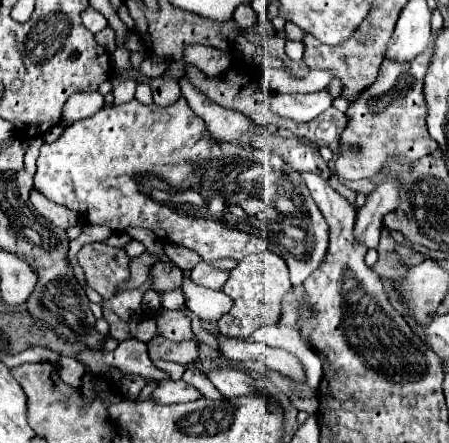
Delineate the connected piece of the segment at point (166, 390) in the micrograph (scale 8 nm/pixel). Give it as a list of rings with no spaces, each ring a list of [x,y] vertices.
[[[159,381],[151,399],[155,399],[155,403],[159,405],[171,405],[171,403],[185,403],[185,401],[193,401],[199,399],[201,393],[191,387],[189,383],[181,381]]]

